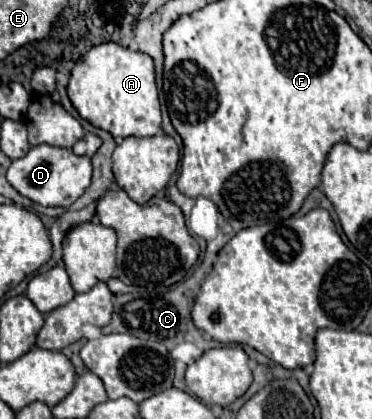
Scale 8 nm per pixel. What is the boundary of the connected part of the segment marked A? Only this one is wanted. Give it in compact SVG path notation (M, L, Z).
M118 43L92 47L72 69L68 97L82 119L108 131L114 139L130 135L152 137L160 133L160 101L154 81L154 63L146 53L130 51Z

